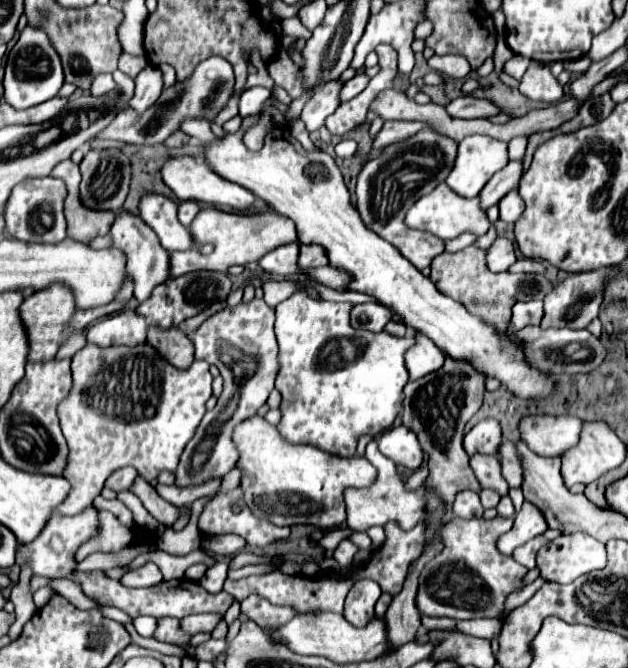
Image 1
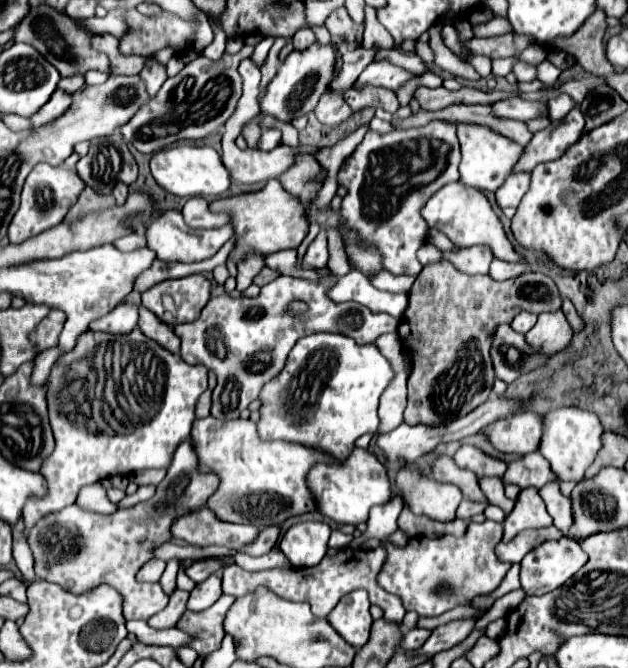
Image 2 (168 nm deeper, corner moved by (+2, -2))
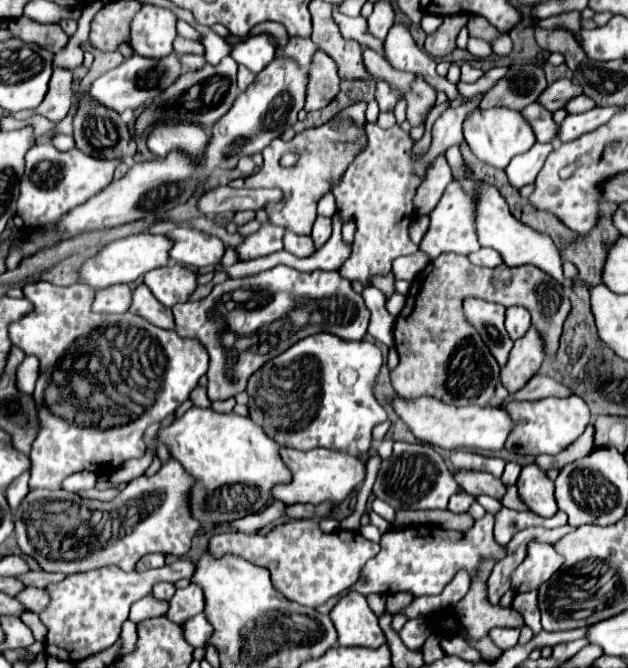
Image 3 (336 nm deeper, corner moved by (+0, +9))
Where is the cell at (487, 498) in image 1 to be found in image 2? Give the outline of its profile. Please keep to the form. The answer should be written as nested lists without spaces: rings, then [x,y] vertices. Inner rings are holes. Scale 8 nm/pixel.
[[[461,501],[457,507],[457,519],[469,519],[477,513],[483,513],[487,503],[475,503],[475,501]]]

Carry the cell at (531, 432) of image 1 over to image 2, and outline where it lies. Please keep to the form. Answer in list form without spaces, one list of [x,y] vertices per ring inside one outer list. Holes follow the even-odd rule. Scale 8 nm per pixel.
[[[531,411],[515,413],[499,419],[479,431],[501,453],[515,453],[519,457],[537,451],[541,439],[541,417]]]

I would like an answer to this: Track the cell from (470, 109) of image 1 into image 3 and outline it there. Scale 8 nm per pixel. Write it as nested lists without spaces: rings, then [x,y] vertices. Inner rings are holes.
[[[561,78],[561,80],[553,82],[551,86],[547,86],[547,88],[541,92],[541,96],[537,98],[537,102],[539,102],[543,108],[547,108],[549,112],[555,112],[555,110],[563,108],[565,100],[569,100],[569,98],[575,96],[575,94],[579,96],[579,94],[581,94],[581,88],[577,88],[577,84],[573,84],[573,82],[567,80],[567,78]]]

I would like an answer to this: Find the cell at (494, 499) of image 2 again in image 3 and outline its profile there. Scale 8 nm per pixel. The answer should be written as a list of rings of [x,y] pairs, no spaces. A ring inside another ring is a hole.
[[[507,486],[507,492],[505,496],[501,498],[501,504],[505,508],[513,508],[513,510],[525,510],[525,506],[521,504],[519,500],[519,494],[517,494],[517,486]]]

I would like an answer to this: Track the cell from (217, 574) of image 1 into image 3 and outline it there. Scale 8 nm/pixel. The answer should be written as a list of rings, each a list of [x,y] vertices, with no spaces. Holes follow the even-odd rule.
[[[189,584],[187,588],[181,588],[175,592],[175,596],[169,600],[167,618],[175,624],[183,624],[191,616],[199,614],[205,608],[205,596],[203,588],[199,584]]]

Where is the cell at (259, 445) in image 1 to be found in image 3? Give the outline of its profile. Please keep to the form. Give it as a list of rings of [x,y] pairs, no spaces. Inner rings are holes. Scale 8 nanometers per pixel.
[[[189,408],[179,420],[171,426],[159,430],[159,440],[163,440],[171,452],[171,458],[179,460],[183,468],[197,478],[197,488],[193,488],[193,516],[201,524],[223,524],[229,520],[243,518],[253,512],[261,512],[269,504],[275,502],[271,490],[277,484],[291,482],[291,470],[285,466],[281,458],[281,444],[271,440],[259,424],[255,424],[247,416],[239,416],[235,412],[219,414],[213,408]]]

